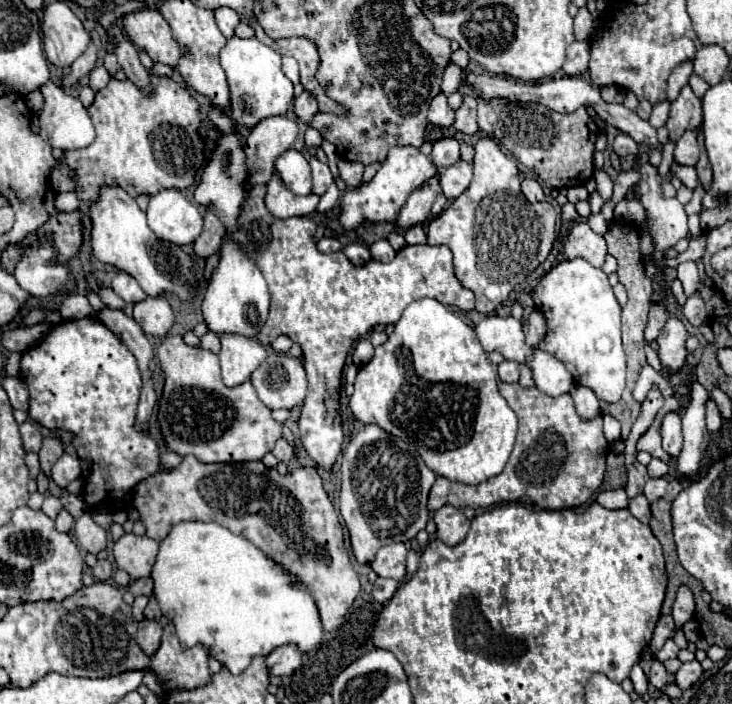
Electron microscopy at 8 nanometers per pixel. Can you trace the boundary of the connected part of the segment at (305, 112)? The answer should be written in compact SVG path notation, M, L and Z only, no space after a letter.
M304 91L300 97L296 97L296 101L294 101L294 113L296 113L296 117L302 123L308 123L316 111L318 111L316 99L310 93Z

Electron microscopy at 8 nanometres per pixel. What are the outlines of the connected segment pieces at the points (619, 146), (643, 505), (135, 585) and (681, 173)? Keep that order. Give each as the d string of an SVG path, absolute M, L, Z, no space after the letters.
M620 133L620 135L614 139L612 147L614 147L614 151L616 151L620 157L626 157L626 155L630 155L630 153L638 155L638 145L636 145L636 141L634 141L630 135L624 135L624 133Z
M638 495L634 499L630 499L630 505L628 505L628 511L642 523L650 523L652 519L652 511L650 511L650 501L644 497L644 495Z
M142 577L142 579L132 581L128 589L130 589L132 595L136 595L136 597L138 597L138 595L152 597L152 593L154 593L154 581L152 581L152 577Z
M672 163L672 175L682 179L682 183L690 189L694 189L698 185L698 177L696 177L696 169L692 167L684 167L684 165L678 165L678 163Z

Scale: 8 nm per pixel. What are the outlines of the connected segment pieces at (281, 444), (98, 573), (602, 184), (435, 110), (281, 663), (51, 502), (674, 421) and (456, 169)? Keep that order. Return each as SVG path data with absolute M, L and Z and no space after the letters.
M278 439L276 441L276 447L274 447L274 457L278 459L278 461L282 461L282 463L288 463L292 457L294 457L294 453L292 453L292 447L286 443L286 439Z
M100 559L96 563L96 567L92 569L92 575L98 579L98 581L108 581L112 577L112 565L108 559Z
M596 169L594 179L596 179L596 189L598 189L600 197L604 201L608 201L612 197L612 179L608 177L608 173L604 169Z
M438 93L432 99L430 111L428 111L428 121L438 127L452 127L454 125L454 109L450 109L444 93Z
M284 645L274 649L274 653L266 657L266 667L270 675L286 677L300 667L300 659L302 659L302 653L296 649L296 645Z
M48 497L48 499L44 499L44 505L42 505L42 511L50 517L50 519L54 519L60 511L62 511L62 503L60 503L60 499L54 499L54 497Z
M670 411L662 417L660 435L662 435L662 447L672 457L678 457L678 453L682 449L682 425L680 425L680 415L678 413Z
M458 161L456 165L442 171L440 187L448 199L456 199L470 187L470 181L472 181L472 165L466 161Z

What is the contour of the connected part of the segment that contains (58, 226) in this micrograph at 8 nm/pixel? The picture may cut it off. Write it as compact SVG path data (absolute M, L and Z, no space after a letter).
M82 211L58 213L40 229L40 233L54 235L54 245L60 261L68 261L78 255L82 247Z

